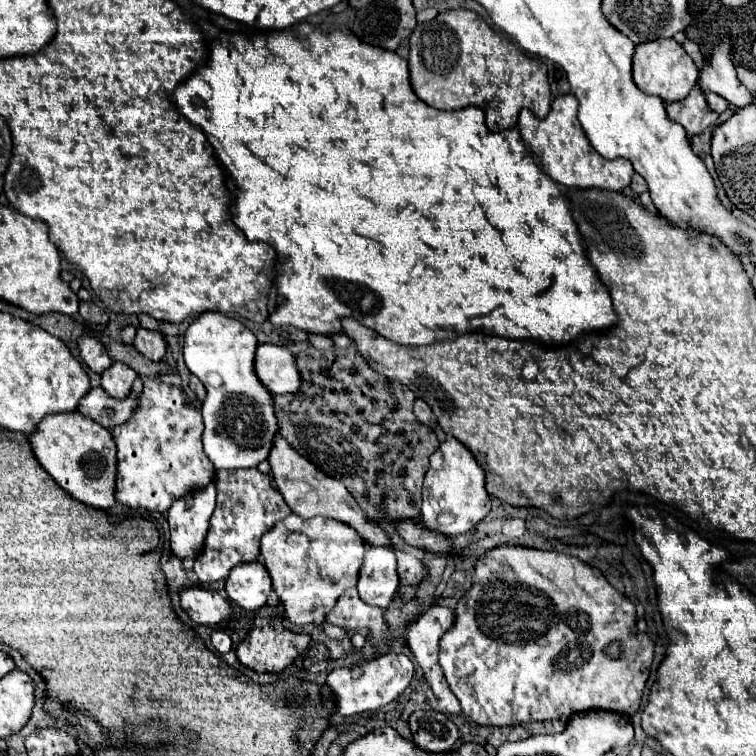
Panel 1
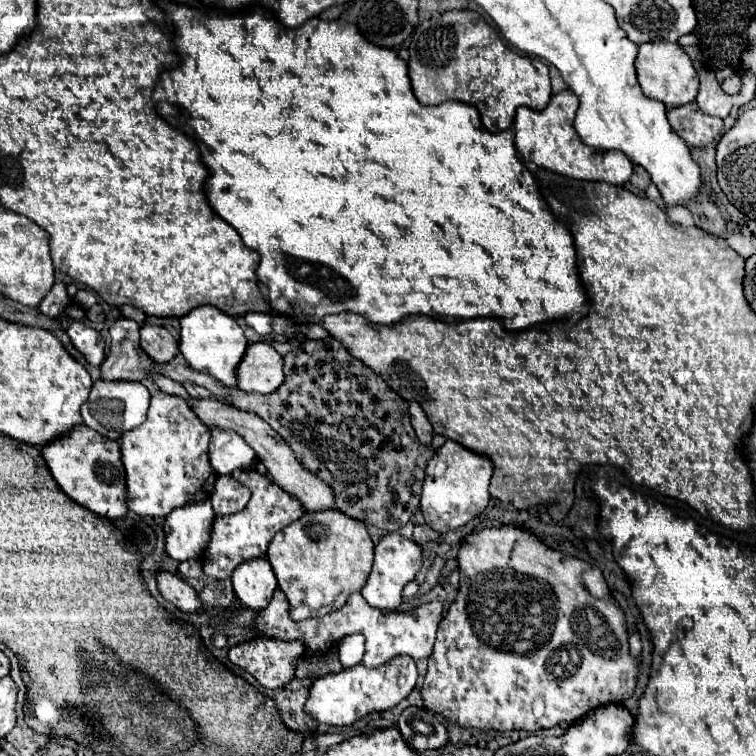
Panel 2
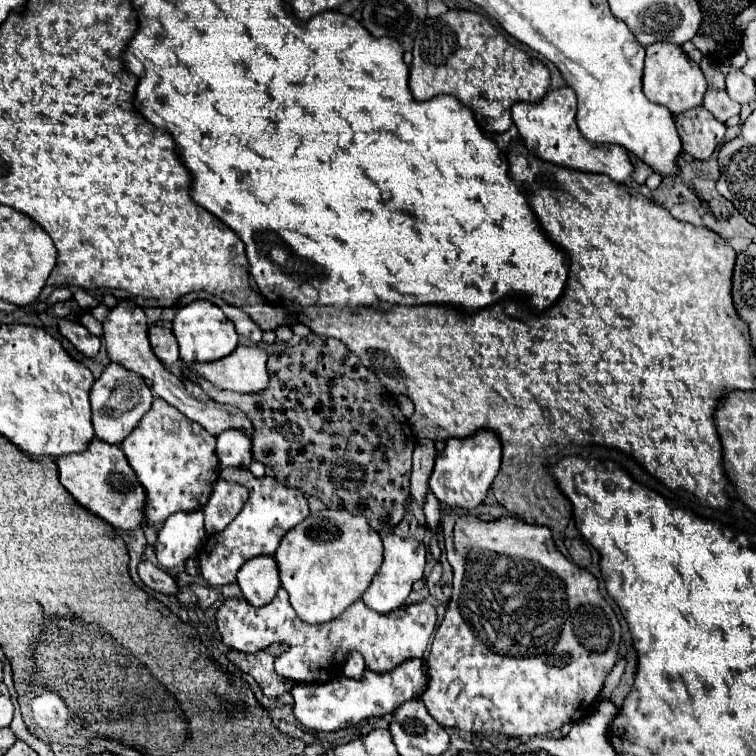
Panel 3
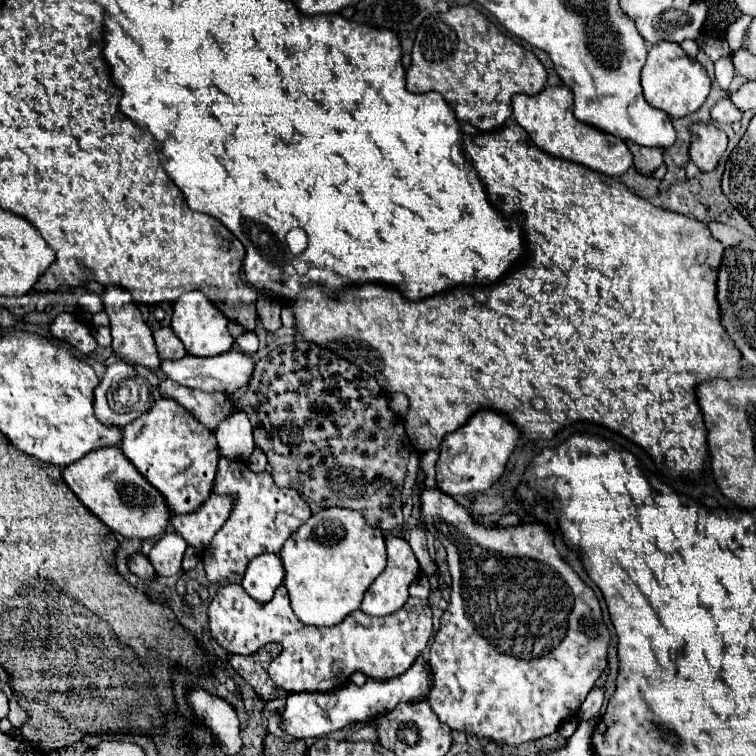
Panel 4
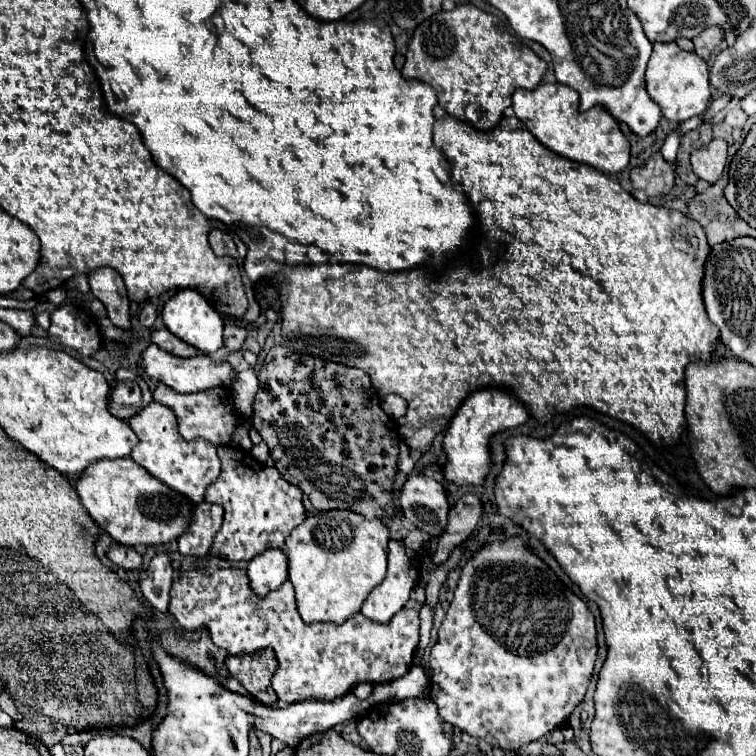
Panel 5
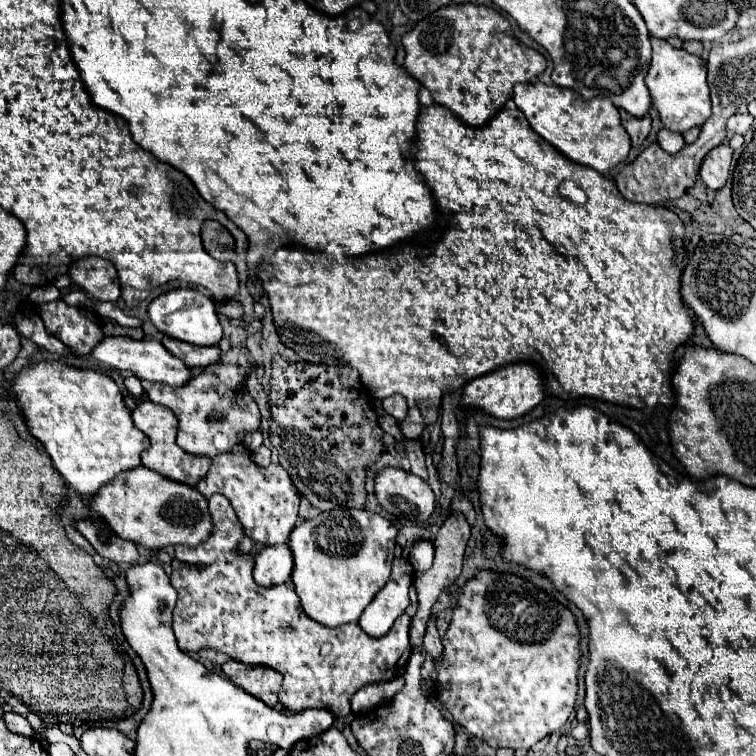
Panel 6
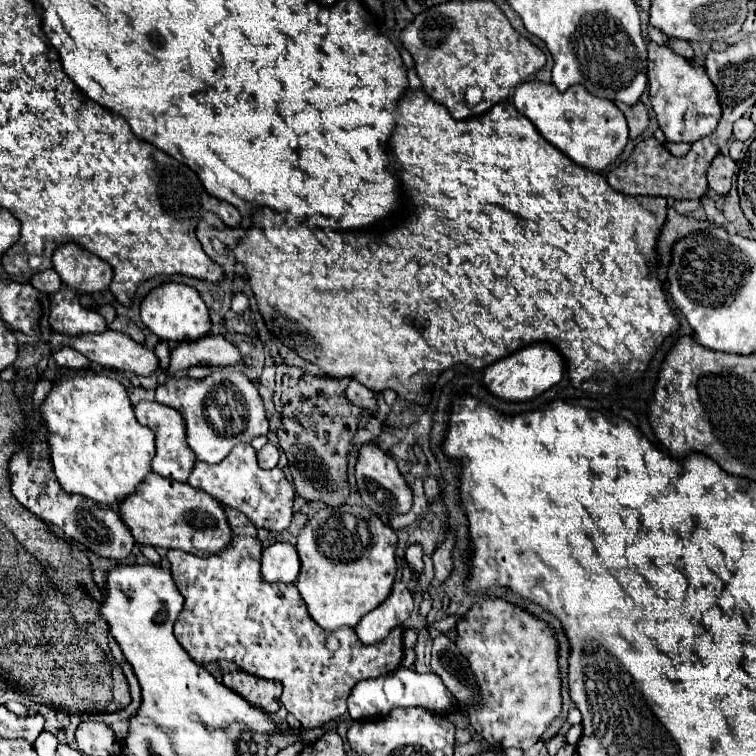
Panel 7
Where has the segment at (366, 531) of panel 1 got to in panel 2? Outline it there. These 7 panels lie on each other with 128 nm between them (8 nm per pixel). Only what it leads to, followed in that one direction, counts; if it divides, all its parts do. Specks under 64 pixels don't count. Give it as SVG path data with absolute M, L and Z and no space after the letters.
M154 376L152 380L154 380L154 384L158 386L160 392L184 398L190 404L192 412L196 412L196 416L206 424L208 430L212 430L212 428L232 428L234 432L238 432L240 436L244 436L246 444L250 444L250 448L256 452L258 460L268 468L272 480L280 488L284 488L286 492L290 492L292 496L296 496L308 512L316 512L316 510L324 510L324 508L334 508L332 488L328 484L324 484L320 478L312 476L308 470L304 470L300 466L300 462L296 460L296 456L292 454L292 450L288 448L288 444L264 420L260 420L256 414L244 412L244 410L238 410L238 408L232 408L232 406L228 406L224 402L220 404L218 400L212 400L212 398L208 398L208 400L192 400L188 396L188 392L184 390L184 386L178 384L178 382L174 382L174 380L168 380L168 376Z

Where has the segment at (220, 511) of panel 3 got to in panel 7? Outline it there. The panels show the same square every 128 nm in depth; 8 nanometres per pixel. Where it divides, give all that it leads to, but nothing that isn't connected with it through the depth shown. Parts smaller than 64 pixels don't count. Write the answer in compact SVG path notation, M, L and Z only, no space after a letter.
M224 506L228 522L234 530L234 540L222 552L210 558L198 558L194 554L182 550L168 550L168 562L172 578L184 596L184 608L174 622L174 636L182 644L182 648L190 654L198 664L208 664L216 660L230 660L238 664L240 670L260 676L264 680L276 680L282 684L282 704L290 714L294 714L304 728L320 728L330 720L340 718L346 712L346 700L356 686L356 682L366 678L376 678L388 672L394 672L402 658L402 628L394 628L394 632L380 644L364 646L360 644L354 628L342 626L334 632L322 630L308 614L304 600L294 584L268 584L260 574L260 556L264 544L258 540L256 526L234 508Z

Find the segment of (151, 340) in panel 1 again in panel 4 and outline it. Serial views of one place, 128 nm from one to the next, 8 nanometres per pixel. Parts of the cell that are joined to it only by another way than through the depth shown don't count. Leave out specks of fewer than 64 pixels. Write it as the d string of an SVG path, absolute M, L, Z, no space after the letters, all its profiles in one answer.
M158 328L158 330L154 330L154 340L156 340L156 348L158 348L160 358L180 360L182 356L186 356L184 346L180 344L180 338L174 336L172 328Z

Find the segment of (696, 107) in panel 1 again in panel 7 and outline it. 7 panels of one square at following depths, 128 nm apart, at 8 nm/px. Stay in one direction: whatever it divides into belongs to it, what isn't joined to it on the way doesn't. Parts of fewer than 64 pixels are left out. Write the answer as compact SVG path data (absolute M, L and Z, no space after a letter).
M718 154L718 156L712 160L710 170L708 170L708 186L710 186L716 194L726 196L726 194L730 192L730 188L732 188L734 170L736 170L736 164L732 162L732 158Z

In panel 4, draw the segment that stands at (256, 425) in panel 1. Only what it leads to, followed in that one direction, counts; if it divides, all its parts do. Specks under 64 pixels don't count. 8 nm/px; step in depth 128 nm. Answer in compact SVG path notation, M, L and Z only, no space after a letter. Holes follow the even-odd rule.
M198 290L184 292L174 304L172 304L172 330L182 340L184 348L192 356L218 356L232 348L234 340L228 334L228 318L216 310L216 306ZM232 412L216 428L220 454L230 460L246 460L254 450L253 427L244 412Z

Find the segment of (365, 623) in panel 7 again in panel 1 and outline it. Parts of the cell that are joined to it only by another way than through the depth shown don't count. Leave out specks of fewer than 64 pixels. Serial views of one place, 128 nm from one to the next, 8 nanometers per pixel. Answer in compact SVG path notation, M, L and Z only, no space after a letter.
M384 546L368 548L358 578L360 598L370 606L386 610L394 600L398 584L400 576L396 572L396 554Z

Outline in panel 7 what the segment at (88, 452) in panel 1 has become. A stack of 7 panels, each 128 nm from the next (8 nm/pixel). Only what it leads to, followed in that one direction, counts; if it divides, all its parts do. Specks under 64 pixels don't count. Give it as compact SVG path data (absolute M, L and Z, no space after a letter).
M150 474L140 484L140 490L120 504L120 518L128 524L138 544L176 548L196 556L212 556L232 542L228 518L212 496L192 488L186 482L168 480L158 474Z

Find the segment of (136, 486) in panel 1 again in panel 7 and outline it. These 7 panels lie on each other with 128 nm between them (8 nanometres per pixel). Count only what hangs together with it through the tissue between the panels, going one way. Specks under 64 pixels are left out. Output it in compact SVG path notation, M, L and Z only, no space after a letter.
M138 402L134 406L134 414L136 420L144 426L148 426L154 434L156 434L156 456L152 460L152 470L168 480L176 480L176 482L186 482L196 456L192 452L192 448L188 448L186 444L186 428L184 428L184 418L180 416L180 412L176 412L174 408L168 408L160 402Z

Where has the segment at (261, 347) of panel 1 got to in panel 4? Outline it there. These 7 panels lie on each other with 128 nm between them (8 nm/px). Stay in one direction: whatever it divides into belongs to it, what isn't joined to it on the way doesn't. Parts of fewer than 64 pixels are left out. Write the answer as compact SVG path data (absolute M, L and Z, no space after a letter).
M228 350L220 356L214 358L196 358L196 356L184 356L180 360L162 360L160 370L166 374L166 378L186 386L186 388L196 388L196 390L206 390L206 392L224 392L232 394L236 388L244 386L254 370L254 362L250 356L238 352L238 350Z

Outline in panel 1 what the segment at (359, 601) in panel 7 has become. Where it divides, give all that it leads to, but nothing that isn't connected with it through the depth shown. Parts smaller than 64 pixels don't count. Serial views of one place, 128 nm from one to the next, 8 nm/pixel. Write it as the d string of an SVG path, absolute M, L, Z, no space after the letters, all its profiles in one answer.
M290 514L260 540L264 566L270 572L272 588L282 600L288 620L296 626L318 624L329 638L336 640L341 640L346 631L335 629L324 621L324 616L336 606L338 598L348 588L356 586L364 552L366 542L356 530L350 528L350 524L324 516L304 520L296 514Z

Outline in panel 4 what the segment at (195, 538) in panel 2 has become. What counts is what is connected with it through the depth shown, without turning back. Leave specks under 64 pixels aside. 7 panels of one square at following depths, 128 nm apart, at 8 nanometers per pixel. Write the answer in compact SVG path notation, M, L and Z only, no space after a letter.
M164 534L158 544L150 550L148 558L156 570L158 576L176 576L180 574L180 562L186 550L186 542L184 538L180 538L180 534Z

